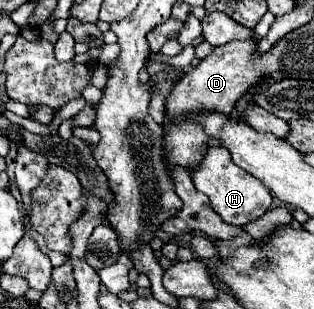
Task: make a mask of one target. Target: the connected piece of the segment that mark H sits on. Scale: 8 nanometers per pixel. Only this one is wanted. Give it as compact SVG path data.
M208 147L202 161L190 171L190 177L196 185L196 189L210 199L210 207L220 215L220 219L228 225L246 225L260 215L264 215L272 205L272 195L266 189L266 185L256 179L254 175L248 175L238 165L232 165L230 153L224 147Z

